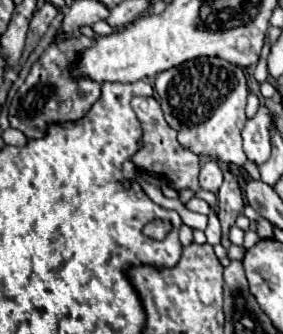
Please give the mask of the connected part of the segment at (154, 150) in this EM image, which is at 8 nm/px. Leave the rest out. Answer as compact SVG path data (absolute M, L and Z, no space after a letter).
M151 96L151 98L133 98L131 106L137 114L137 120L141 124L141 148L131 156L131 162L137 166L137 170L145 170L151 174L159 174L163 178L169 180L169 184L173 184L175 188L189 188L193 192L199 190L197 186L197 176L199 176L199 156L193 154L191 150L181 150L179 142L177 142L177 134L173 134L173 128L169 128L169 124L165 124L163 120L157 122L157 116L161 114L159 102Z

